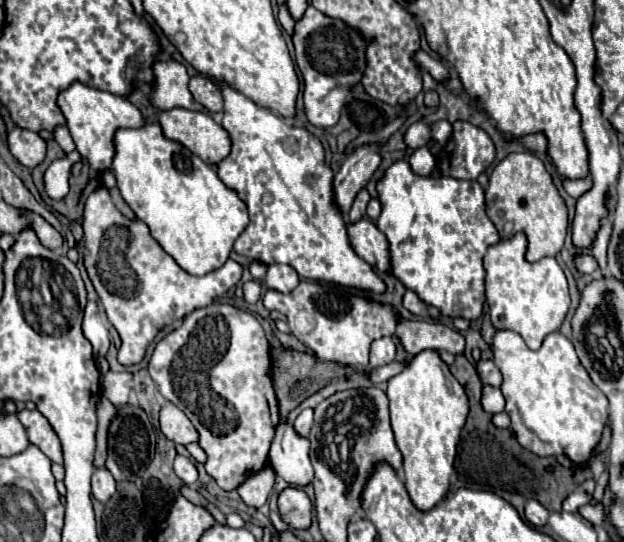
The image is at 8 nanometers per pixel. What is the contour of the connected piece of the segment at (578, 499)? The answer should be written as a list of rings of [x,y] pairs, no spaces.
[[[577,489],[575,493],[571,493],[571,495],[563,501],[563,511],[573,513],[573,511],[577,511],[581,505],[585,505],[585,503],[589,503],[589,495],[585,495],[581,489]]]

